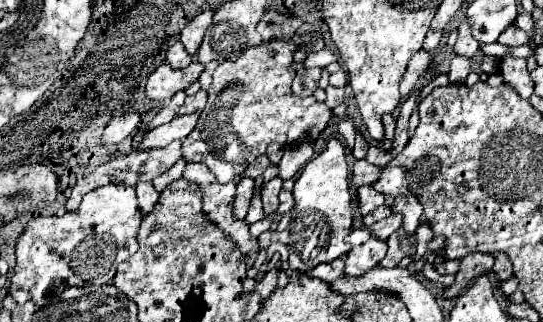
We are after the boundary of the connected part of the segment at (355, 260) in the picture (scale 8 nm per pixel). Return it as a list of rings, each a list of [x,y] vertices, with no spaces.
[[[361,229],[361,243],[353,245],[353,249],[349,253],[345,253],[341,259],[345,263],[345,277],[357,277],[369,269],[373,269],[383,255],[387,253],[387,243],[371,237],[367,229]]]

